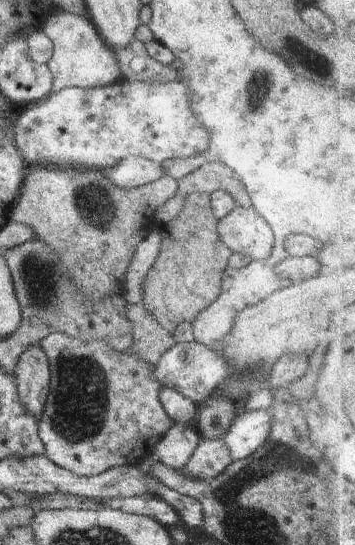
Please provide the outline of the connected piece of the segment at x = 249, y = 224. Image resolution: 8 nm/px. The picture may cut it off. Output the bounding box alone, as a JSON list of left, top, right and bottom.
[217,206,273,260]

